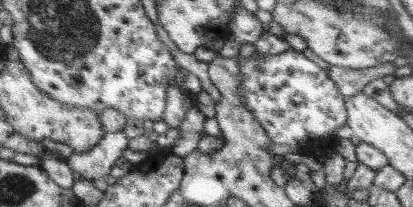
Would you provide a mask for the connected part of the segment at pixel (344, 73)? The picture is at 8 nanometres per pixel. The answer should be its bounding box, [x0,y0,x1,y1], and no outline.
[326,62,395,98]

